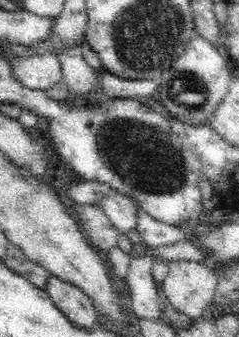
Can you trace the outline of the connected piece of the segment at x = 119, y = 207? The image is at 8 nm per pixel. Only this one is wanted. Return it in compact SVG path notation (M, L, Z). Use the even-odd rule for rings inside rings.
M111 191L99 203L112 224L126 234L131 229L136 229L138 215L136 205L125 194Z

